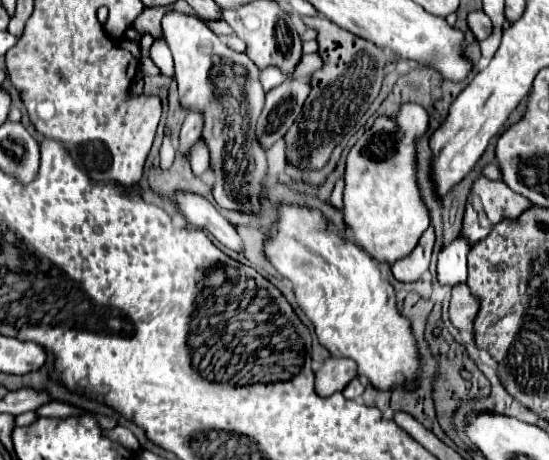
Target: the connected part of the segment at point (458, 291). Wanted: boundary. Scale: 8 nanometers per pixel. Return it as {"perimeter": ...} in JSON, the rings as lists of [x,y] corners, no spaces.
{"perimeter":[[[454,287],[450,301],[450,321],[458,331],[474,335],[474,317],[478,313],[478,299],[466,287]]]}

